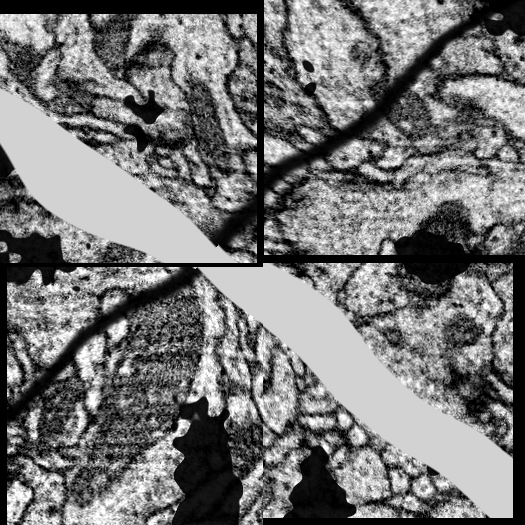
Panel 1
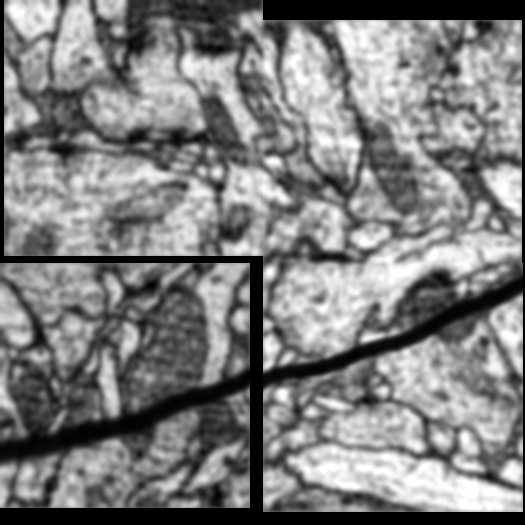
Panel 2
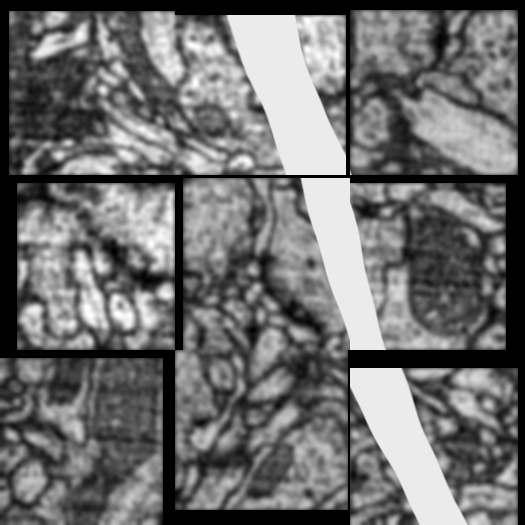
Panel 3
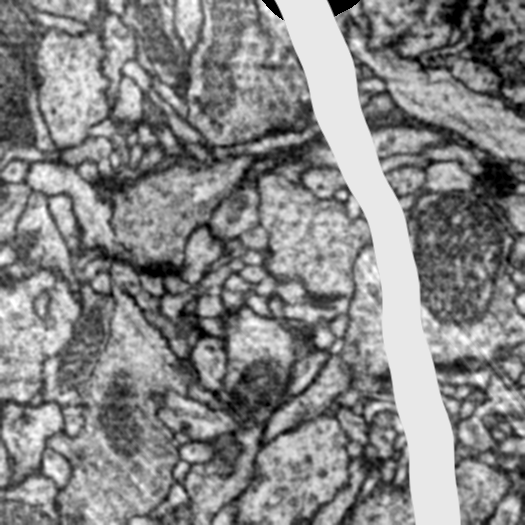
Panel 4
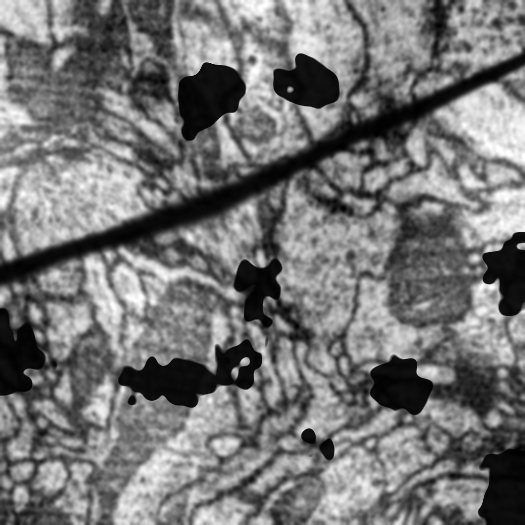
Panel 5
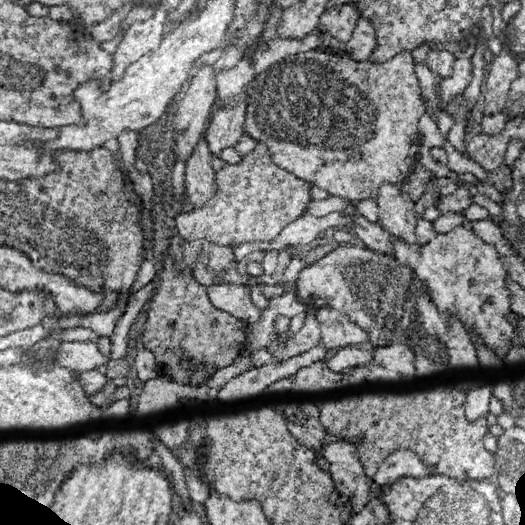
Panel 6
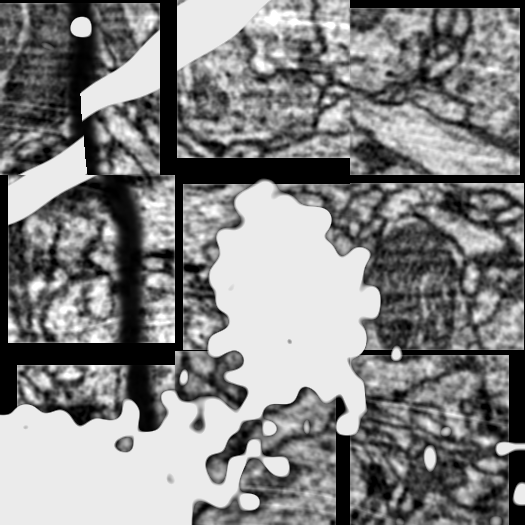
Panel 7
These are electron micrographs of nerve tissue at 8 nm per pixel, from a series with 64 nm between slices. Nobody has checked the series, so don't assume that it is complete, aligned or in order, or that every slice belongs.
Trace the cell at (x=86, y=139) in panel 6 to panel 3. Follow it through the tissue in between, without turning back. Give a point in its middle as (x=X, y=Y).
(x=473, y=140)

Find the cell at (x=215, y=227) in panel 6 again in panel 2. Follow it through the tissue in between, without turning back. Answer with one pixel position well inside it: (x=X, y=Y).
(x=329, y=288)

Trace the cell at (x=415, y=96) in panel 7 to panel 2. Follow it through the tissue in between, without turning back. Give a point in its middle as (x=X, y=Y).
(x=457, y=130)

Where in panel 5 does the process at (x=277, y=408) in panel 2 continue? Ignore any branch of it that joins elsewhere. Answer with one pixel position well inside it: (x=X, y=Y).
(x=289, y=445)

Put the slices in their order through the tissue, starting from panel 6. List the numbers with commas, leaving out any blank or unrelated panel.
6, 4, 7, 3, 5, 1, 2

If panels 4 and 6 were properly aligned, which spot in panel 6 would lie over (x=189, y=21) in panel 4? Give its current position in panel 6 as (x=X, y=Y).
(x=12, y=267)

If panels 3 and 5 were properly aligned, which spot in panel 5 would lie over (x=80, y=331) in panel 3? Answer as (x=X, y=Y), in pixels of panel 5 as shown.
(x=79, y=290)

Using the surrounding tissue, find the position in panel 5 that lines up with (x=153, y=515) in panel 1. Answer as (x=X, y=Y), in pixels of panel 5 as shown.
(x=166, y=499)

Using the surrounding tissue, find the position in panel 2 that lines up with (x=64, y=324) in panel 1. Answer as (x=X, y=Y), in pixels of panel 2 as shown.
(x=62, y=281)

